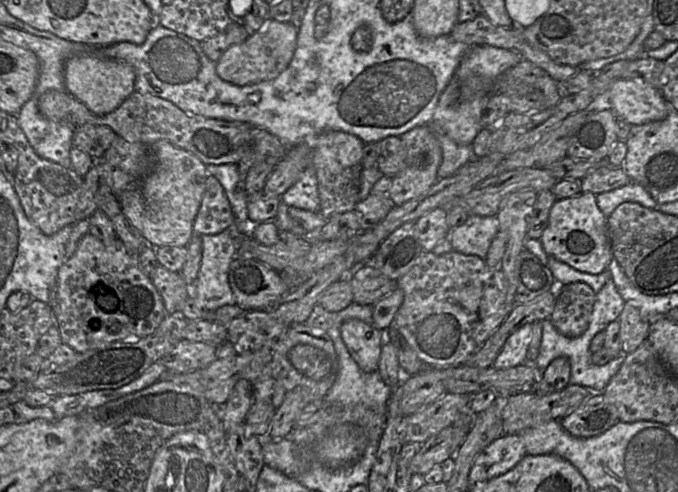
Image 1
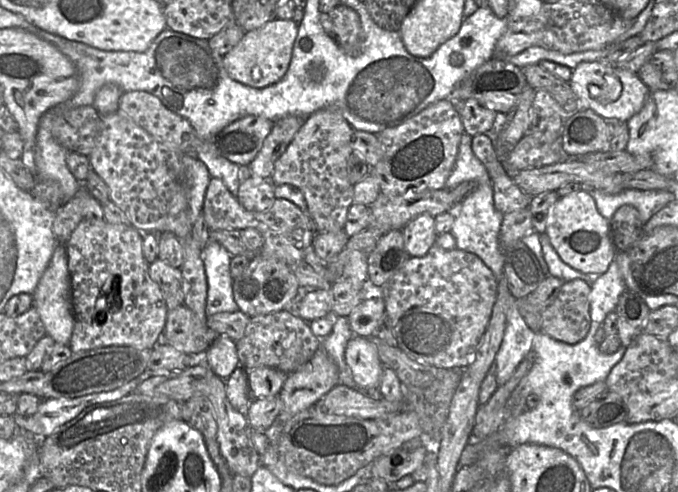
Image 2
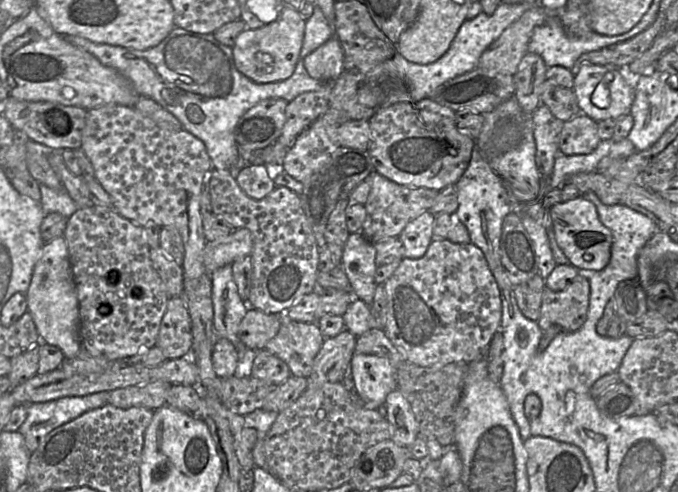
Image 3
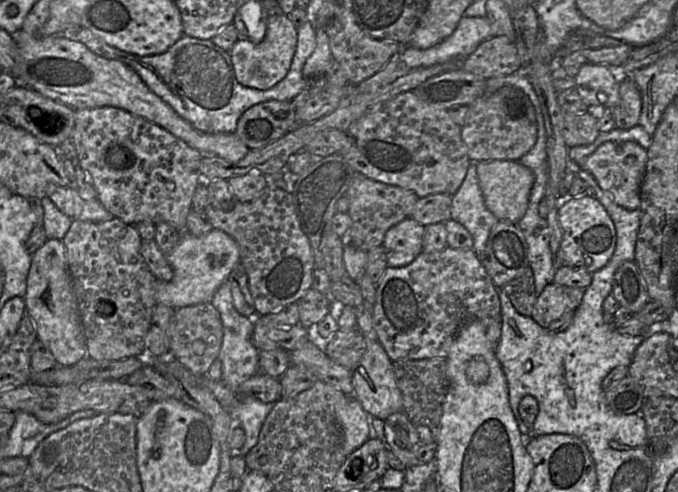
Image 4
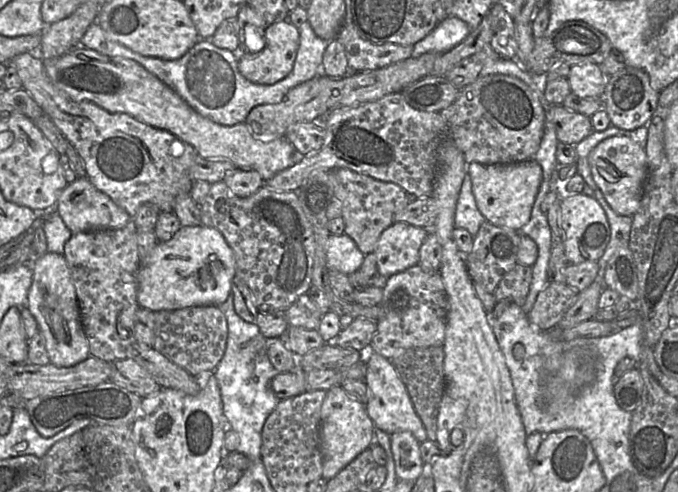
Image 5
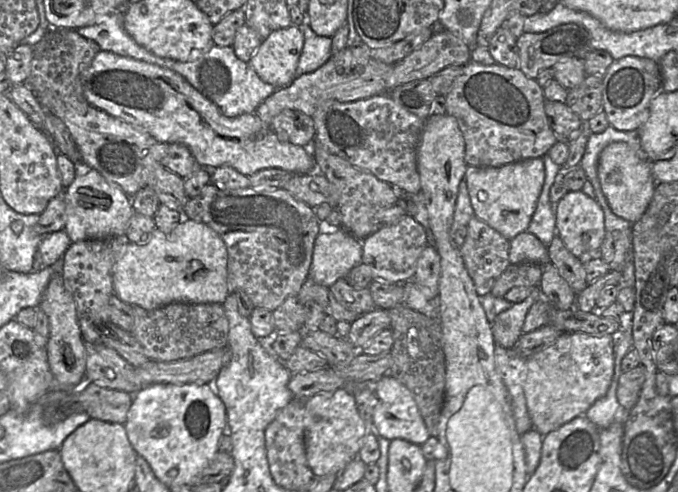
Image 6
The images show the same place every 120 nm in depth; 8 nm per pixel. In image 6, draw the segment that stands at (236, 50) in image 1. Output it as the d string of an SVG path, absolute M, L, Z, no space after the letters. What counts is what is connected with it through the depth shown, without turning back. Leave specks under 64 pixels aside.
M292 24L273 31L248 63L262 81L280 89L295 79L303 47L302 29Z

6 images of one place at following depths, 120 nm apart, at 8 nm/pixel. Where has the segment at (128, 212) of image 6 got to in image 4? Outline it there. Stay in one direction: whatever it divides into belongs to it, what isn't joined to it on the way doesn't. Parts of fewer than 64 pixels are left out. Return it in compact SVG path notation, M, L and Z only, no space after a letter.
M50 183L46 192L58 209L73 220L105 222L115 217L98 199L84 199L75 186Z

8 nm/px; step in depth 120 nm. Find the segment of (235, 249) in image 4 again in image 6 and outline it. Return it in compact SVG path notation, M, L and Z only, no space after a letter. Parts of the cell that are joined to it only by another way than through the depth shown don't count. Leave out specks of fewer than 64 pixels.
M184 218L168 231L156 228L145 244L123 243L112 269L113 292L121 301L145 310L170 303L222 304L230 294L227 262L222 238L206 224Z

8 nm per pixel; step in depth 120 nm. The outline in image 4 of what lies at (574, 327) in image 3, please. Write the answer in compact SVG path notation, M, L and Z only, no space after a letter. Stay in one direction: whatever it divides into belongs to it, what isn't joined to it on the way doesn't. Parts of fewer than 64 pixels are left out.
M549 283L538 295L531 317L543 328L567 311L575 311L582 302L585 289Z

